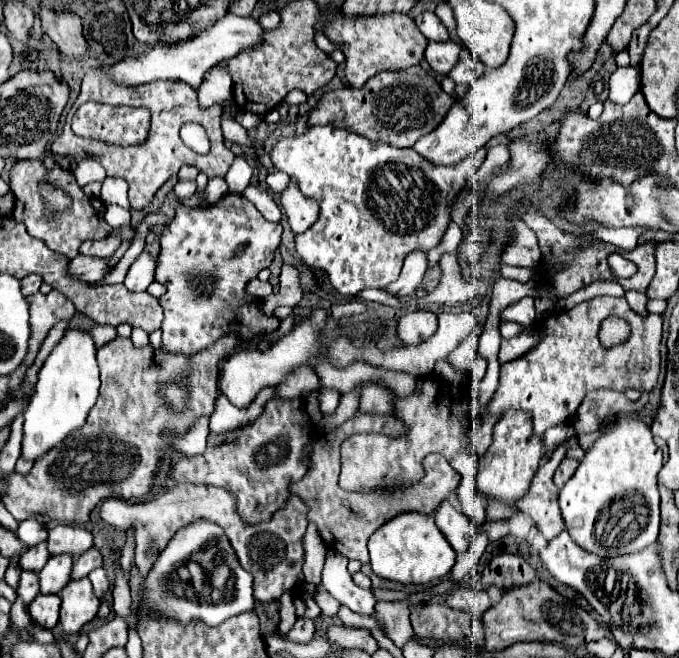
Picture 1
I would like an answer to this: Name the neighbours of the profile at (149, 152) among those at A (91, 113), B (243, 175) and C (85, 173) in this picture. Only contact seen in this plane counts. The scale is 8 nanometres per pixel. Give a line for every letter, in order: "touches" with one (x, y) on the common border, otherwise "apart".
A: touches (116, 144)
B: touches (230, 167)
C: touches (98, 161)

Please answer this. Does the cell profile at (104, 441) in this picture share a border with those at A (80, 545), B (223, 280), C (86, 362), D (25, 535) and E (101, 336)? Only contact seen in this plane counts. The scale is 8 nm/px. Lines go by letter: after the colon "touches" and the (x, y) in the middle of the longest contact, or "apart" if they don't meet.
A: touches (66, 524)
B: touches (216, 340)
C: touches (85, 419)
D: touches (36, 521)
E: touches (107, 343)

